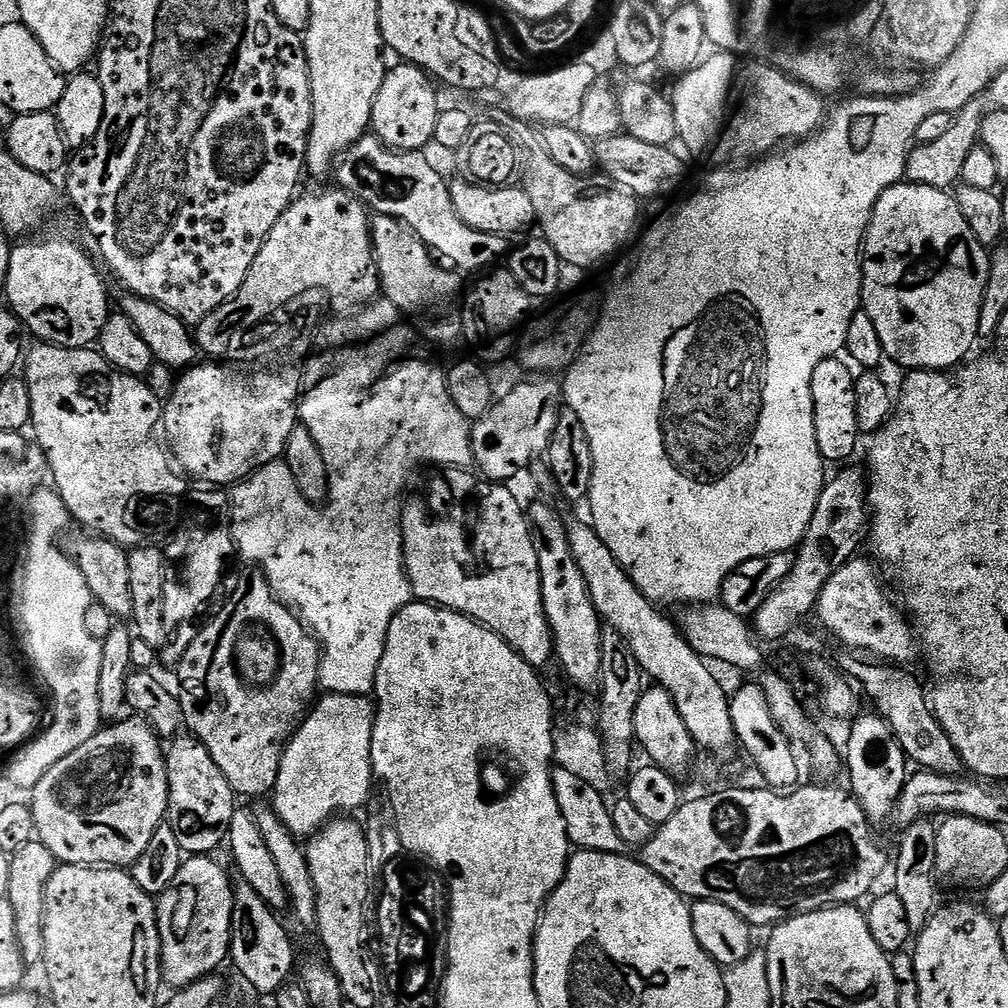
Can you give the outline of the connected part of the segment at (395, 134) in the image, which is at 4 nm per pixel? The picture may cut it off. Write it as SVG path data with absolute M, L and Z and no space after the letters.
M407 62L397 65L397 68L392 68L389 72L387 69L383 73L378 98L372 100L370 132L387 148L393 148L396 152L418 152L426 149L434 140L442 103L436 97L437 85L433 77L424 69Z

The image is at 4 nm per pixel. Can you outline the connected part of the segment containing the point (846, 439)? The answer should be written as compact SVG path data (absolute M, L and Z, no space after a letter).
M833 358L831 360L823 360L818 362L818 367L814 369L814 378L810 382L810 390L814 398L814 430L818 438L818 450L825 461L846 460L848 462L852 456L852 451L856 448L856 439L862 436L860 427L858 426L858 413L854 406L854 386L856 385L856 376L853 369L849 367L843 359Z

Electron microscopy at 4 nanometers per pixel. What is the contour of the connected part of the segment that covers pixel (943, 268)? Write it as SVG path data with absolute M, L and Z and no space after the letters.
M901 182L890 186L878 198L878 202L872 211L872 217L868 228L864 231L864 247L862 249L864 265L864 277L862 278L862 310L870 314L874 326L878 330L878 338L882 341L882 350L889 361L901 364L904 370L923 370L926 372L938 372L952 370L963 365L969 359L968 351L975 346L980 336L980 311L982 310L982 298L988 281L988 265L990 252L985 245L974 238L970 226L966 226L966 218L962 218L962 210L958 210L958 202L951 191L935 188L934 186L922 186L911 182Z

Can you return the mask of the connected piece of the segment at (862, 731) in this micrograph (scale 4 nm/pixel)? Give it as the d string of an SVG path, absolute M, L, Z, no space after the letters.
M879 714L872 716L857 715L851 721L852 729L848 732L848 756L846 752L846 776L850 791L873 825L880 824L889 815L895 813L896 804L904 789L904 783L910 775L910 761L904 755L894 730Z

